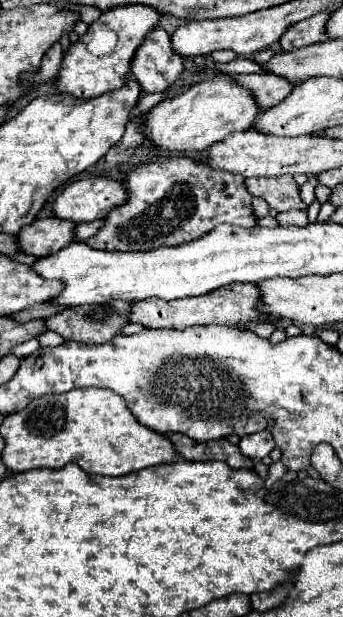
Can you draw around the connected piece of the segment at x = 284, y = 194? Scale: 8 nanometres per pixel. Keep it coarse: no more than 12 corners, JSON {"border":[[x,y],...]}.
{"border":[[292,177],[246,179],[276,211],[308,209]]}

